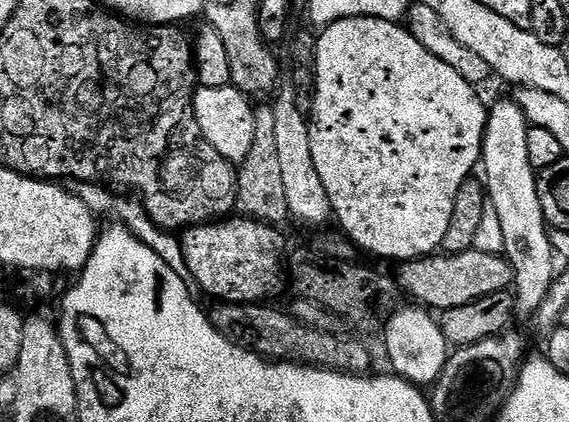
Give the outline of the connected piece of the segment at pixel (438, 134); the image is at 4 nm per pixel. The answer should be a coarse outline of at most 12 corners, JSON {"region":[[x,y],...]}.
{"region":[[400,22],[316,40],[311,157],[377,259],[441,247],[478,88]]}

